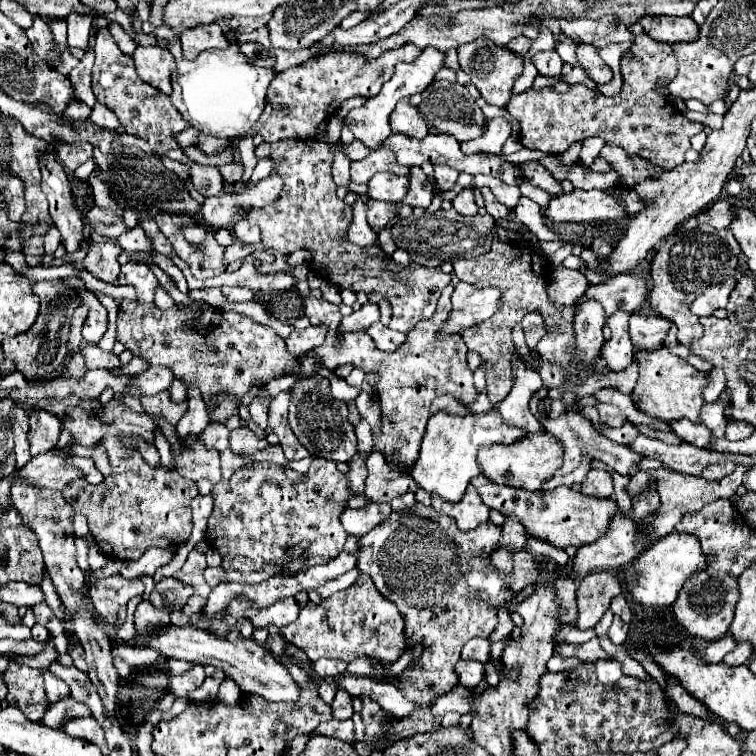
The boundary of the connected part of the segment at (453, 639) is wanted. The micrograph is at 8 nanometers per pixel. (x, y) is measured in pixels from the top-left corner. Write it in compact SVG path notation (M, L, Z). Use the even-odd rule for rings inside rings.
M419 502L405 510L393 510L387 520L375 526L365 538L359 538L357 568L371 576L381 596L399 608L405 620L407 648L413 648L415 644L423 646L421 658L413 660L397 676L397 688L407 700L427 706L413 710L405 718L391 718L391 714L385 712L377 702L361 700L361 718L365 724L363 742L373 742L373 750L385 750L397 740L405 740L423 732L435 732L441 726L441 718L435 718L429 706L437 696L457 686L459 680L455 674L455 664L461 658L461 648L475 636L489 638L497 626L495 606L503 606L517 590L537 582L537 562L525 548L513 552L512 574L495 570L491 564L491 552L499 546L501 526L485 522L473 530L463 532L455 526L451 516L439 514ZM381 720L391 724L387 732L381 730Z

